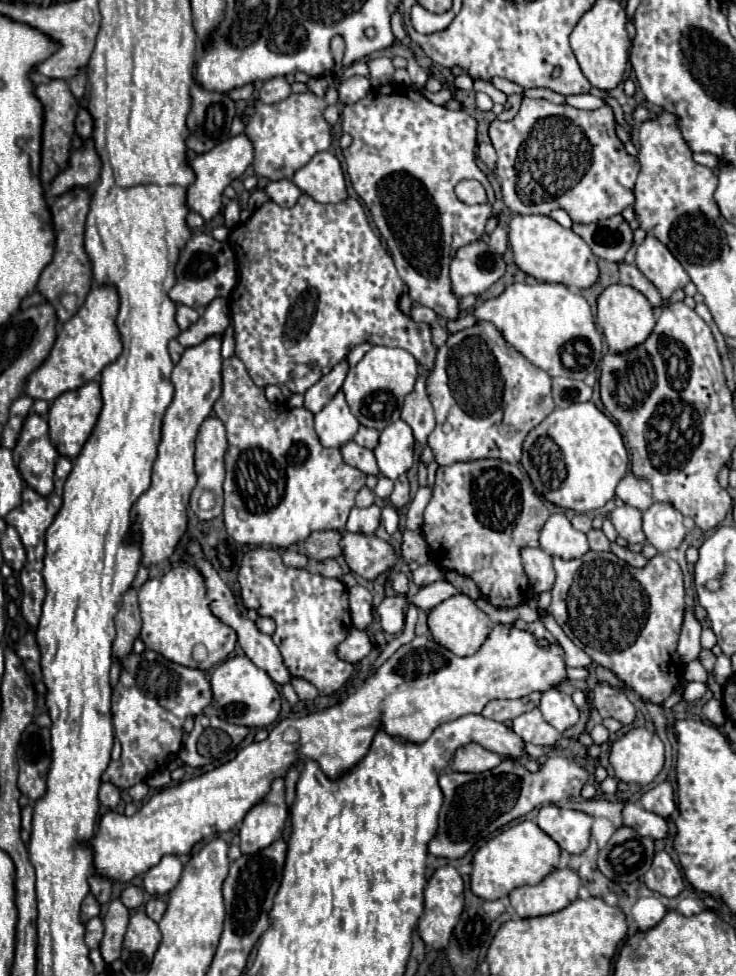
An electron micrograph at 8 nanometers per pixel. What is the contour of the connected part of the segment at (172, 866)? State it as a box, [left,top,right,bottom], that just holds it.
[143,855,183,897]

